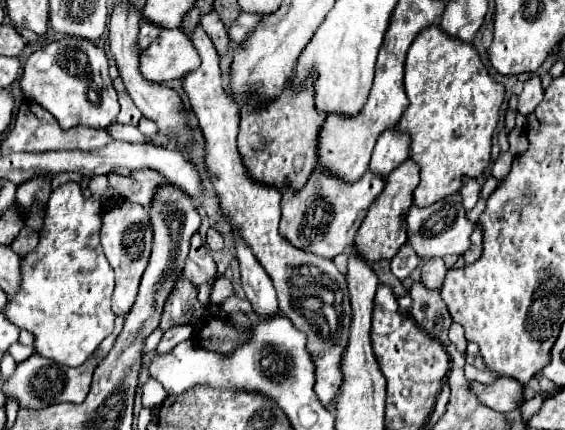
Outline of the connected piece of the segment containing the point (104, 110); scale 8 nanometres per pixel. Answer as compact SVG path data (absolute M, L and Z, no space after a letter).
M63 37L35 51L23 65L19 85L27 99L55 115L61 129L75 125L107 127L117 117L117 93L107 73L107 55L87 39Z

